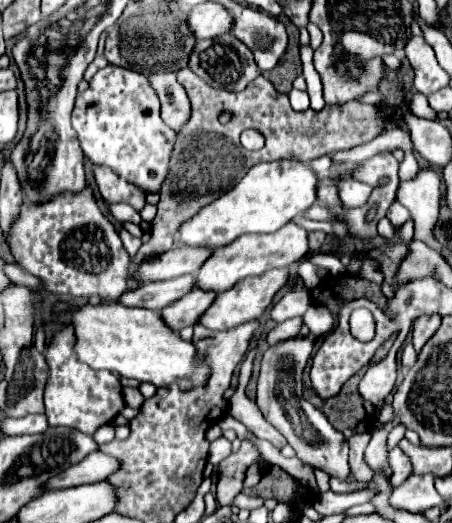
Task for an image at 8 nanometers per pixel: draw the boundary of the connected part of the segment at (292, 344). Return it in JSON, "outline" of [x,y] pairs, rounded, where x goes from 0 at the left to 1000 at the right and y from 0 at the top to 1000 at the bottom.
{"outline":[[[655,642],[624,650],[584,673],[580,685],[580,707],[571,723],[571,780],[580,795],[637,841],[637,849],[650,857],[655,872],[695,895],[712,895],[730,910],[765,914],[774,906],[770,891],[770,841],[739,841],[739,830],[757,830],[735,818],[726,799],[695,780],[681,765],[668,761],[668,715],[677,704],[677,692],[690,677],[695,650]]]}

